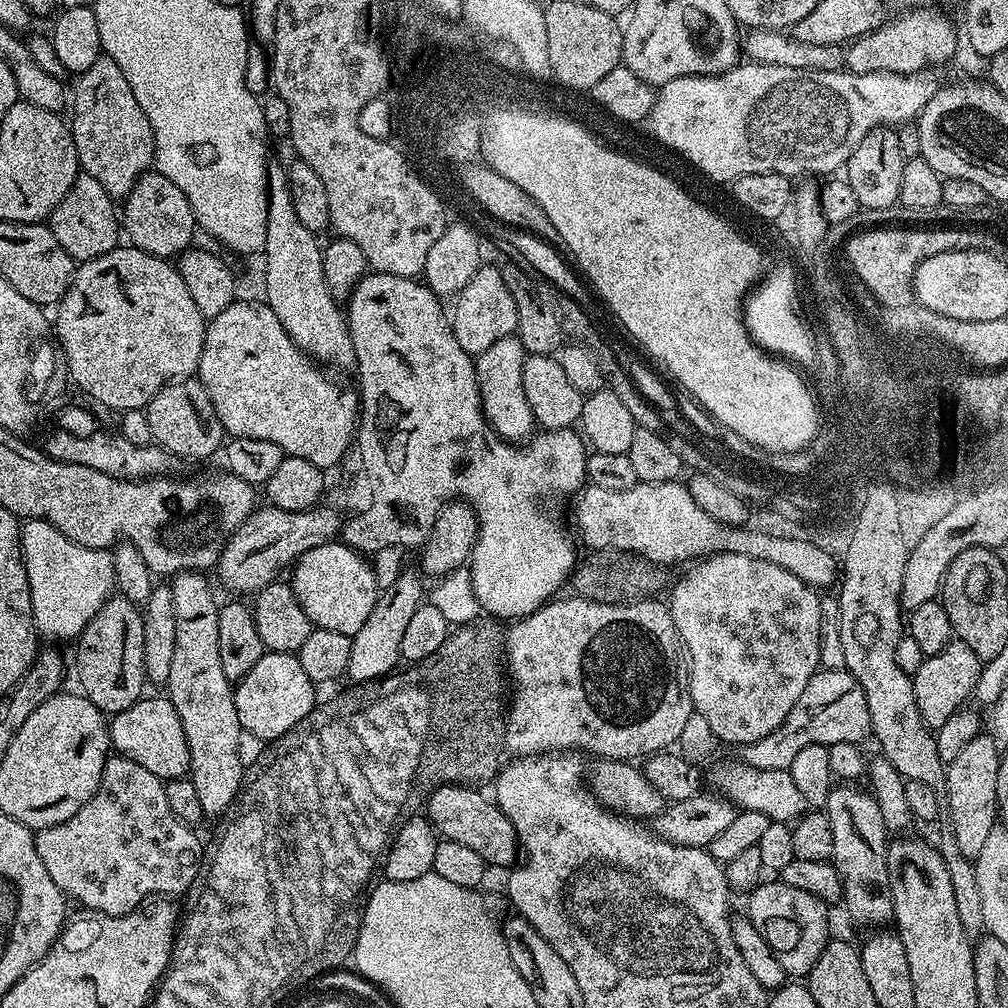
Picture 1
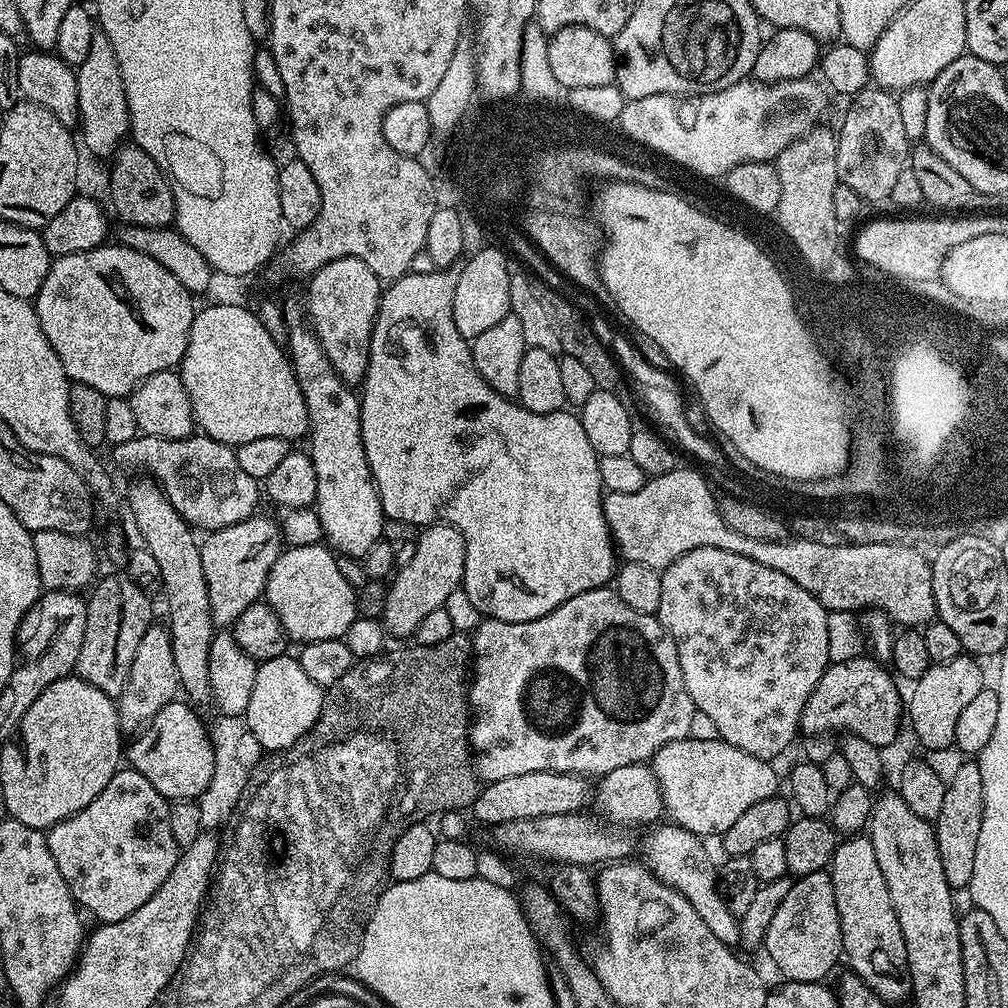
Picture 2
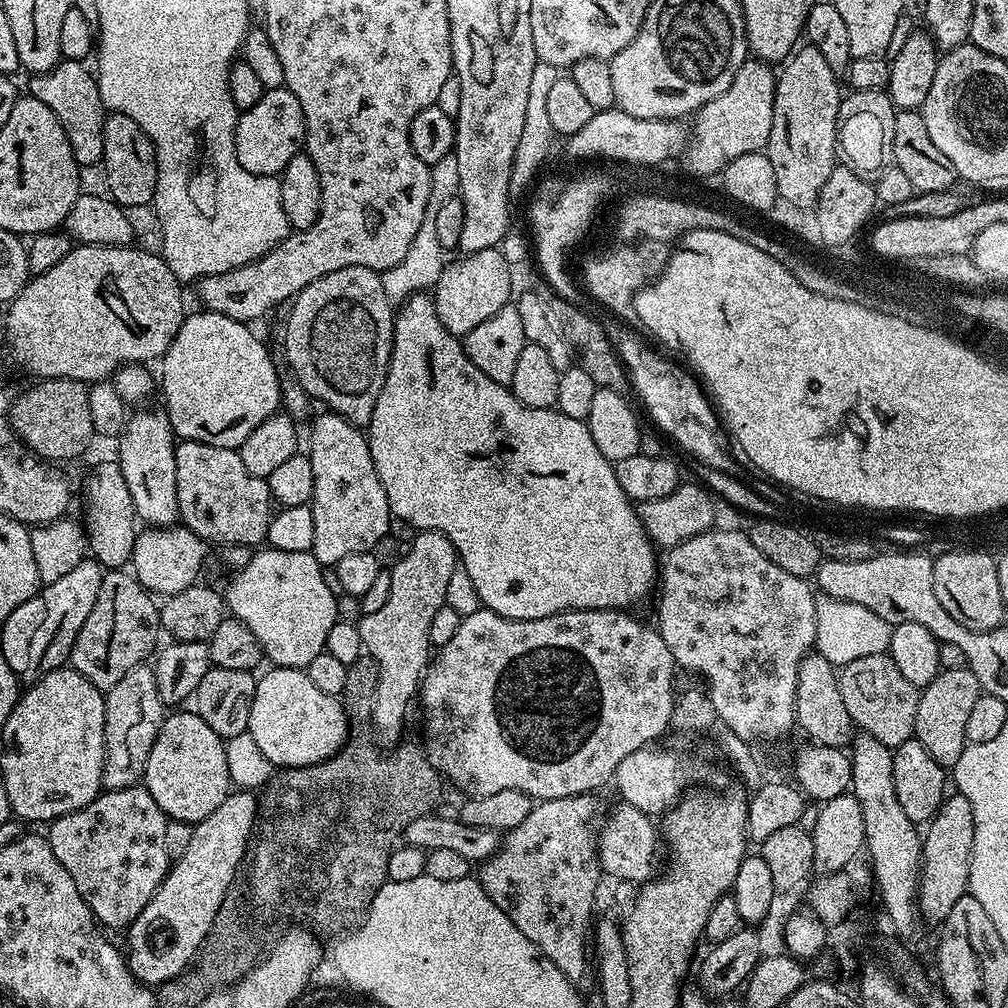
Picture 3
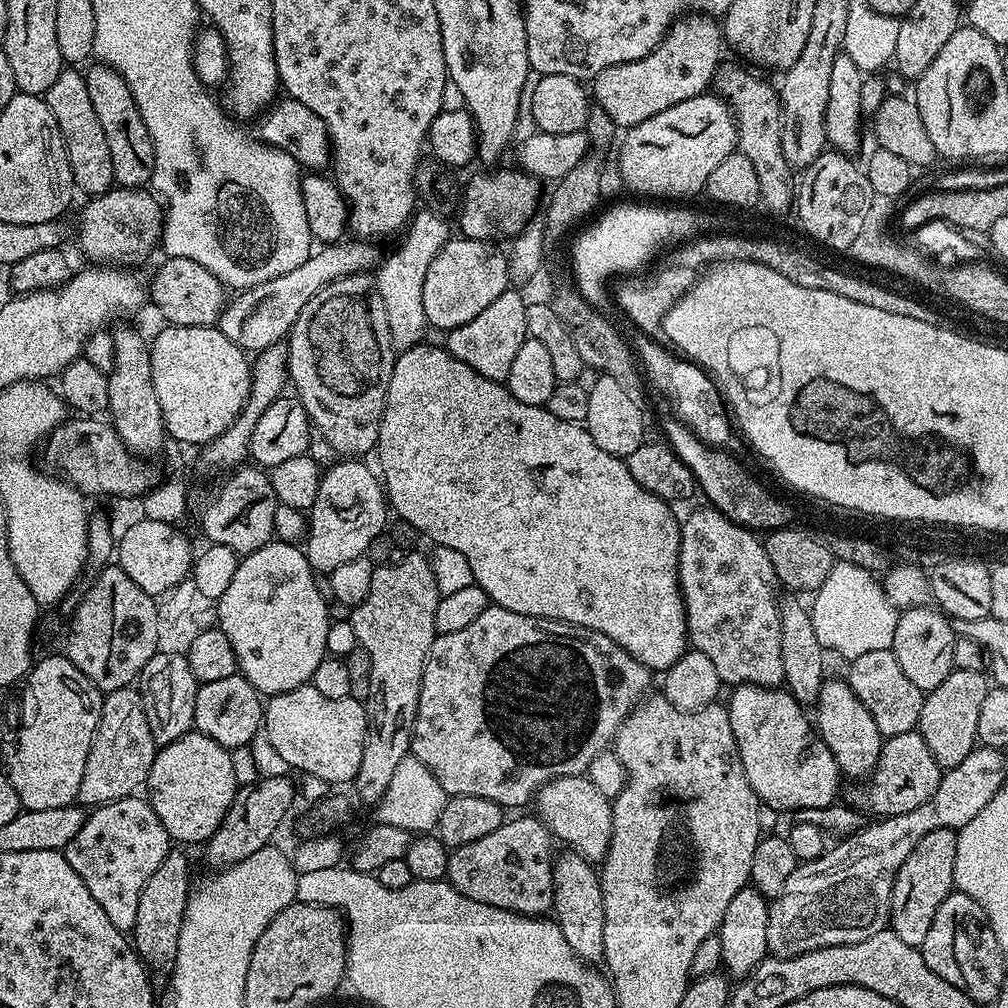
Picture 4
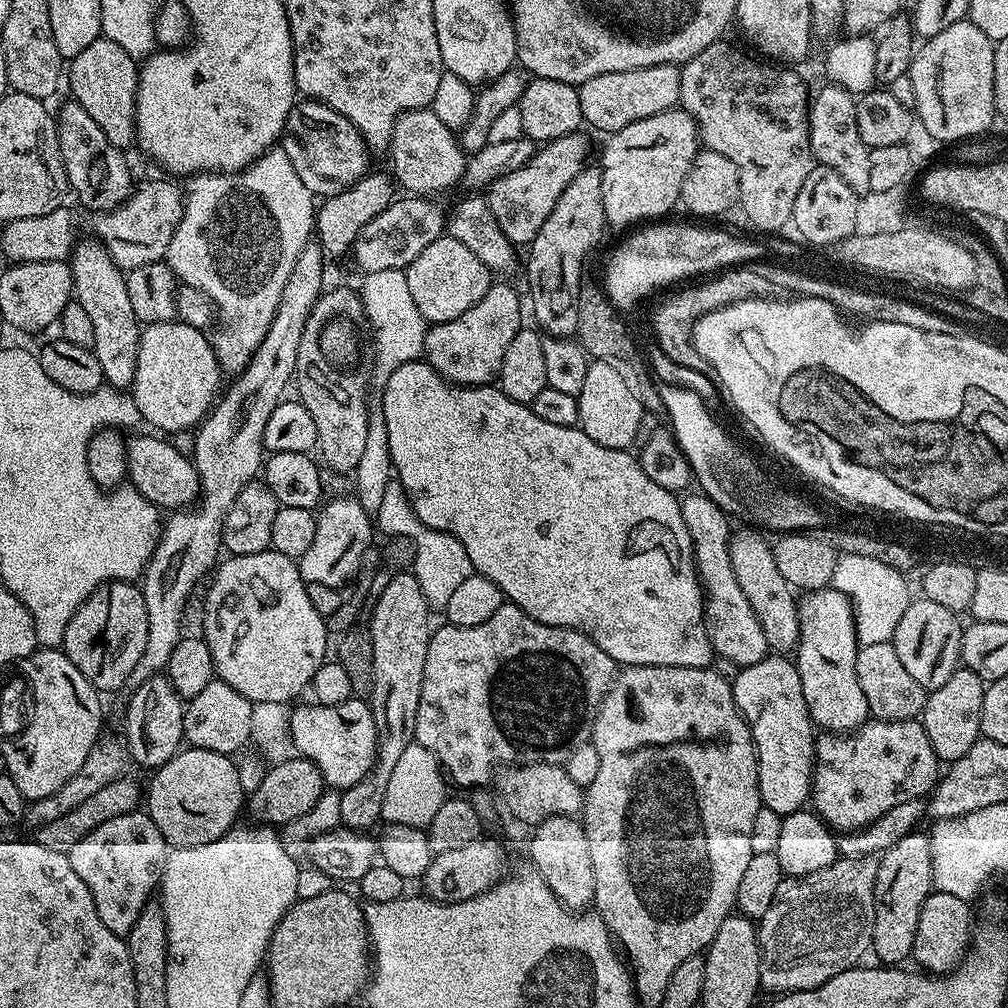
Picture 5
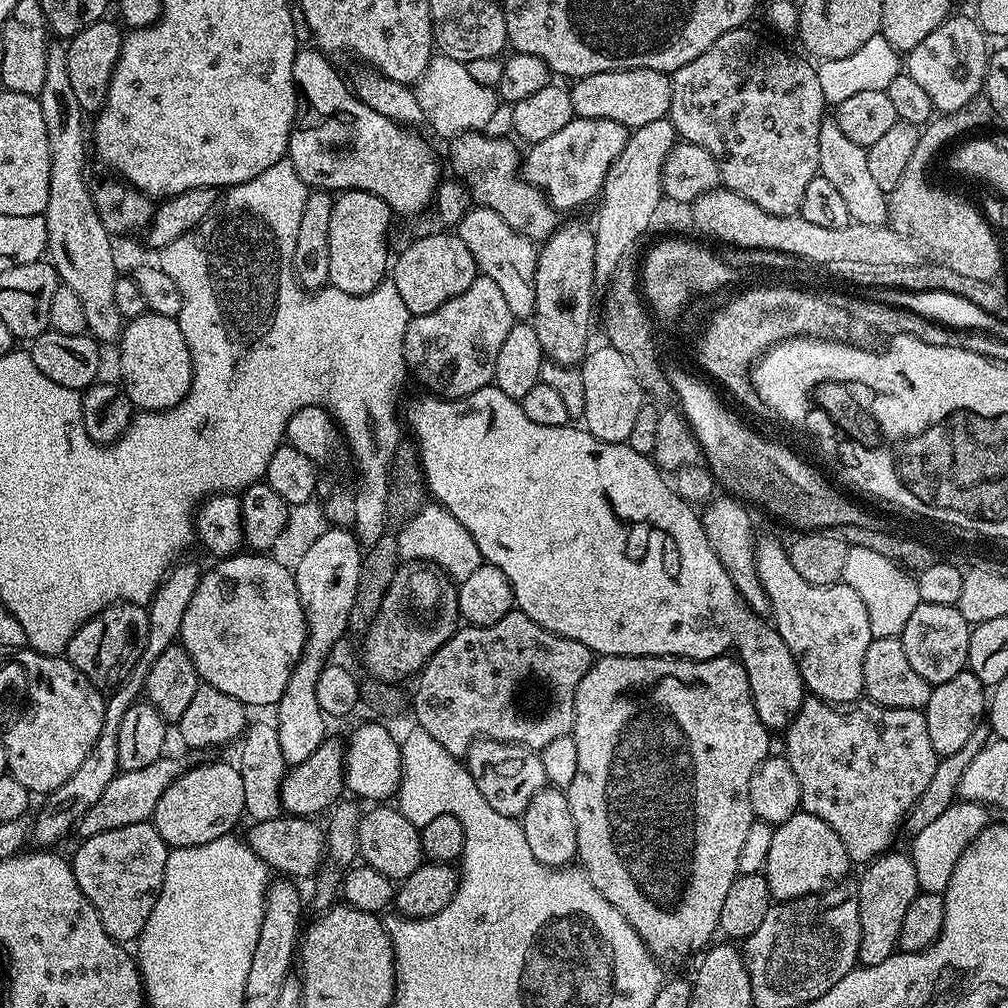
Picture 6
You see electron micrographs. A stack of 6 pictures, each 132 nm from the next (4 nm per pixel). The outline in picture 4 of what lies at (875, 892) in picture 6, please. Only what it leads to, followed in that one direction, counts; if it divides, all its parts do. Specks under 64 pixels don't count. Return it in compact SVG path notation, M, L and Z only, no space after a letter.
M950 828L930 830L914 850L910 850L910 858L902 862L898 874L894 878L892 891L892 911L890 913L890 931L898 934L902 942L919 948L930 930L930 922L934 922L934 914L938 914L938 906L954 890L952 875L954 874L954 854L956 853L956 832Z

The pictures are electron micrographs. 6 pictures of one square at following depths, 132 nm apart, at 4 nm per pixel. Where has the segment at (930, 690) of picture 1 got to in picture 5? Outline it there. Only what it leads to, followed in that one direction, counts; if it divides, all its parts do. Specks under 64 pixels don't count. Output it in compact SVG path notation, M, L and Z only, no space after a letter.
M963 666L957 668L950 678L946 678L943 686L928 692L928 701L924 703L922 723L926 730L926 738L930 738L930 746L934 746L936 759L951 762L962 758L970 746L981 739L980 723L982 722L982 702L986 681L978 678L970 669Z

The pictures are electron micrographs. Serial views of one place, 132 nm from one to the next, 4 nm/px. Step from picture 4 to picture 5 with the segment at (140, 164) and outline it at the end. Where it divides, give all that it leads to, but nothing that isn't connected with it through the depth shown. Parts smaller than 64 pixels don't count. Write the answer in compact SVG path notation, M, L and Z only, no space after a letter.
M103 38L90 42L90 46L86 46L86 50L74 57L66 68L66 88L68 84L69 90L72 91L69 92L71 99L79 102L82 110L86 110L86 114L90 114L94 122L98 122L102 134L106 134L112 145L121 150L128 150L128 147L131 149L136 139L136 87L139 81L137 57L126 54L126 50L118 46L118 42Z

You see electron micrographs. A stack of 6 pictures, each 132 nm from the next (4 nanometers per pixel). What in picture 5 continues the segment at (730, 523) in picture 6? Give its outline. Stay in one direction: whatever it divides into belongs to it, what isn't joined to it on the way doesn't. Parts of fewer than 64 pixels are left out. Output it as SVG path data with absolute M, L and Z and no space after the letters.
M752 526L742 527L744 528L738 529L737 532L735 529L730 536L734 578L738 578L742 594L746 594L746 600L750 602L750 606L754 606L754 612L758 614L769 649L776 654L795 653L796 646L800 642L800 609L797 593L778 571L772 544L764 541L765 533Z

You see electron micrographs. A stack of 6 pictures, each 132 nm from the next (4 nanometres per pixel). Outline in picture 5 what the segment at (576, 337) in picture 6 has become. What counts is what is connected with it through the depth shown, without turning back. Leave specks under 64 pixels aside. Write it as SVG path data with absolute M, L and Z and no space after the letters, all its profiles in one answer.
M585 166L574 178L574 182L566 186L562 198L558 198L558 206L554 206L550 218L542 222L538 234L527 249L532 312L536 315L535 323L547 335L576 336L580 294L585 283L584 263L588 255L599 246L604 232L606 221L602 210L602 174L599 167Z

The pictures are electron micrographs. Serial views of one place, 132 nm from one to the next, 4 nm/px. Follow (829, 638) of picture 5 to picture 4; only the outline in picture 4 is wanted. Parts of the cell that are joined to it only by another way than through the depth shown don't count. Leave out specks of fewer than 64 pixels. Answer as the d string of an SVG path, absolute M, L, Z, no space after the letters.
M825 679L814 705L814 728L820 740L834 755L836 764L845 777L872 775L880 757L882 737L878 726L874 726L874 718L870 718L870 710L858 702L854 690L843 679Z

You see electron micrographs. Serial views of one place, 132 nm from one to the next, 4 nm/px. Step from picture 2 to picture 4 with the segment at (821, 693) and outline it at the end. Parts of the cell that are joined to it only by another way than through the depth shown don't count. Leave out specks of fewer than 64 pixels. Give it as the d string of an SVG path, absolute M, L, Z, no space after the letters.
M891 648L862 654L862 658L851 661L847 667L846 683L854 690L858 702L870 710L870 718L874 718L874 726L878 726L881 737L906 734L919 725L926 693L914 686L910 678L906 678L906 673L902 666L898 666L898 658Z

